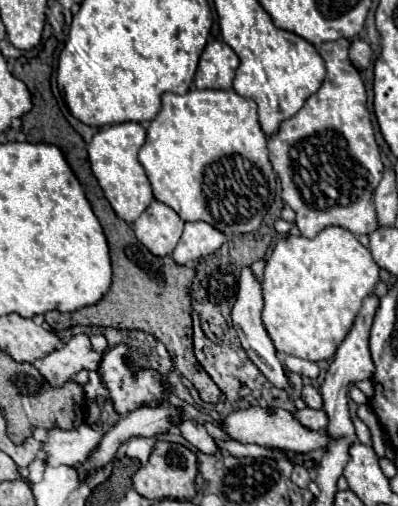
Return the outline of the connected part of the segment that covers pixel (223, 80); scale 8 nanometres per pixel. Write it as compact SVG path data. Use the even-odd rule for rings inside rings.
M214 39L200 55L194 85L198 89L232 89L232 79L238 65L238 55L224 41Z

